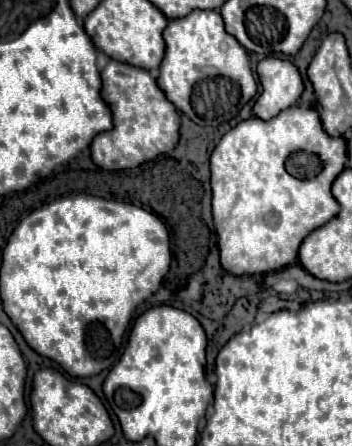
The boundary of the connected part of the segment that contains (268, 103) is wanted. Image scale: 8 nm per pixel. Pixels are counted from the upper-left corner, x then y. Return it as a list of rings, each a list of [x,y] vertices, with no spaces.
[[[264,58],[256,68],[260,80],[260,94],[252,108],[252,116],[260,120],[270,120],[282,110],[296,104],[304,84],[298,68],[280,58]]]

